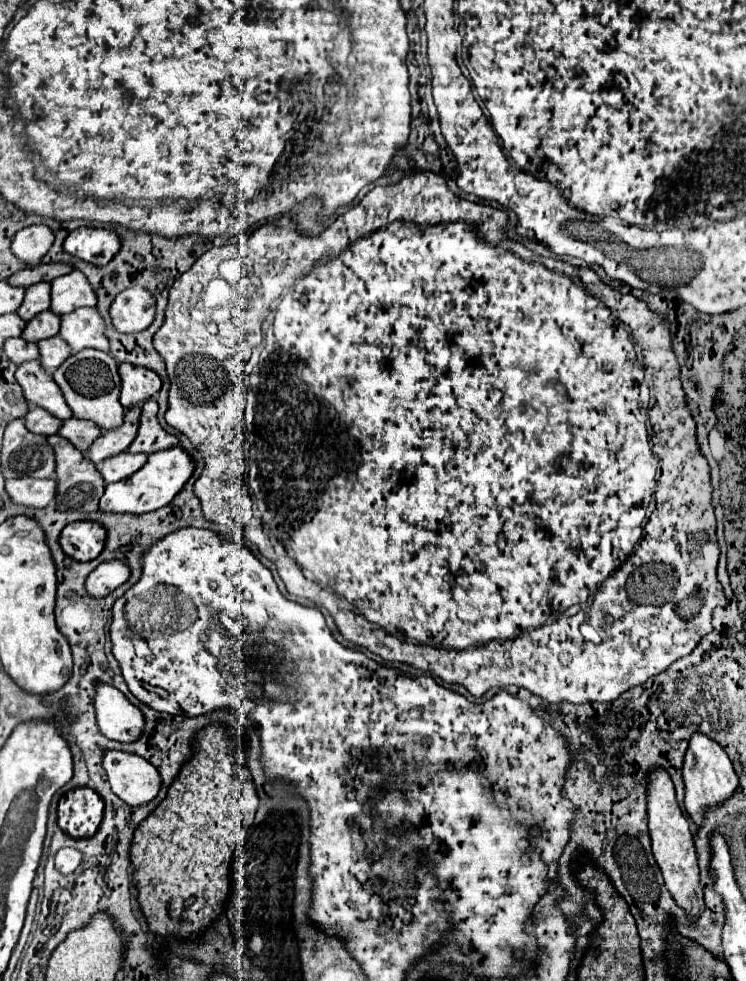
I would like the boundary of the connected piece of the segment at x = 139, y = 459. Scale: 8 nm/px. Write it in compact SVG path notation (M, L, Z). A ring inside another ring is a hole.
M123 451L117 457L109 457L99 465L99 471L105 479L105 483L115 483L121 479L131 477L135 471L139 471L147 463L145 453L129 453Z

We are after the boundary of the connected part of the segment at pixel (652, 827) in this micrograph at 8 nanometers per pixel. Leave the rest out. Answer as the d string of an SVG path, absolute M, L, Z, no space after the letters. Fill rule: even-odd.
M655 769L649 775L649 787L647 787L647 807L649 807L649 835L653 841L653 855L657 865L661 867L665 887L675 899L675 903L685 909L687 917L695 923L705 911L703 901L703 889L699 883L699 867L697 867L697 853L693 847L693 835L689 829L689 821L685 819L683 811L677 805L675 789L671 783L671 777L663 769Z

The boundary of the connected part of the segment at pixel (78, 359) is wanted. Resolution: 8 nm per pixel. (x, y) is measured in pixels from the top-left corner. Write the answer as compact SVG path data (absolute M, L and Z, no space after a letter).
M97 349L79 351L63 361L63 365L55 371L53 379L61 387L65 401L71 407L75 417L95 421L105 431L115 429L123 423L125 407L121 407L119 403L121 379L117 373L117 361L109 353L97 351Z

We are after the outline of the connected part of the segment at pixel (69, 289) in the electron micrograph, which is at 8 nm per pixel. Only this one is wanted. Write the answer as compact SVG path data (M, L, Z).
M77 269L67 273L65 277L53 279L51 285L53 285L51 309L57 315L65 315L79 307L95 307L97 305L97 295L95 295L91 283Z

